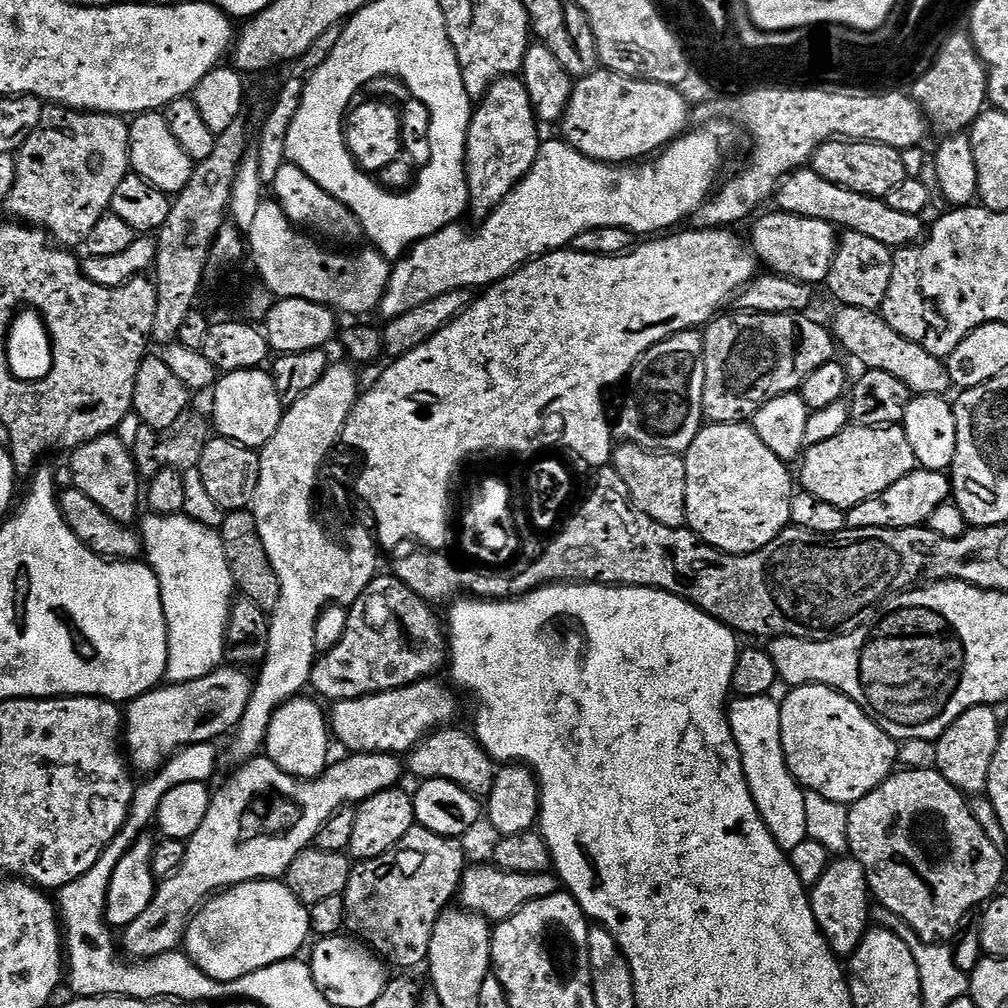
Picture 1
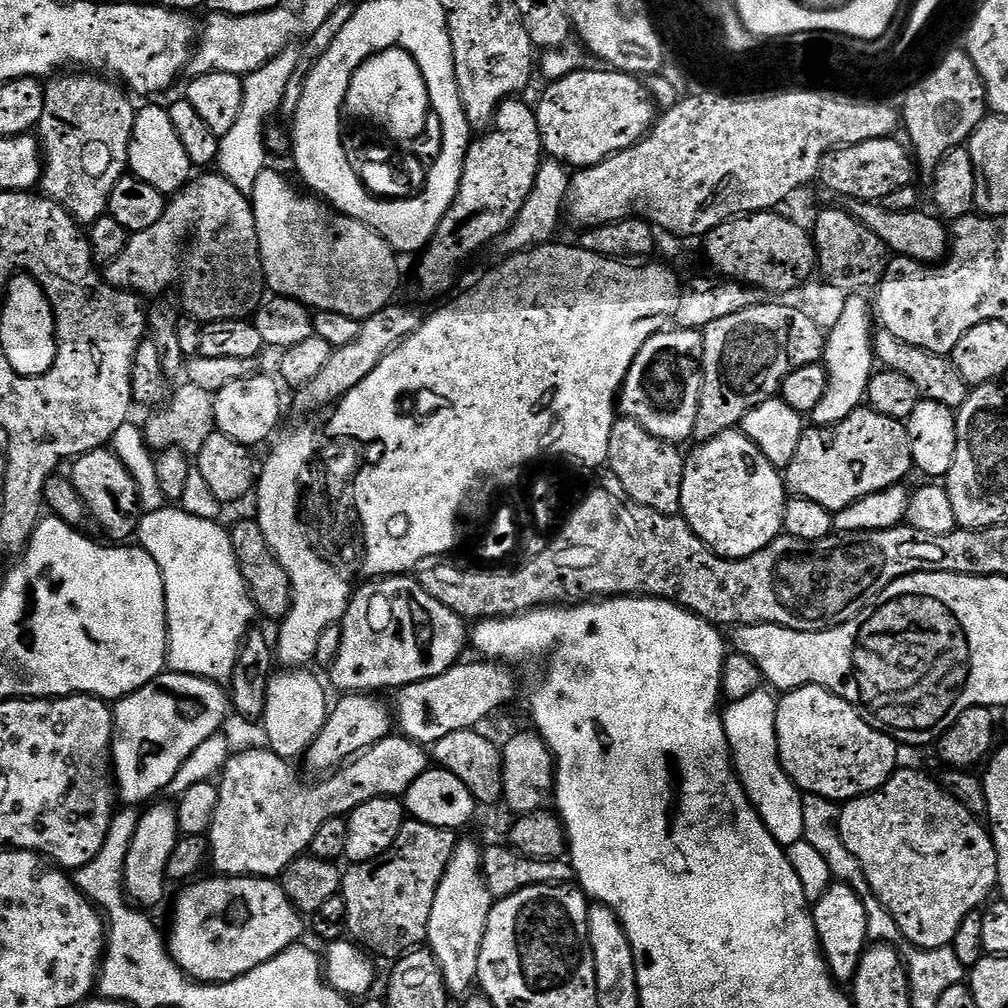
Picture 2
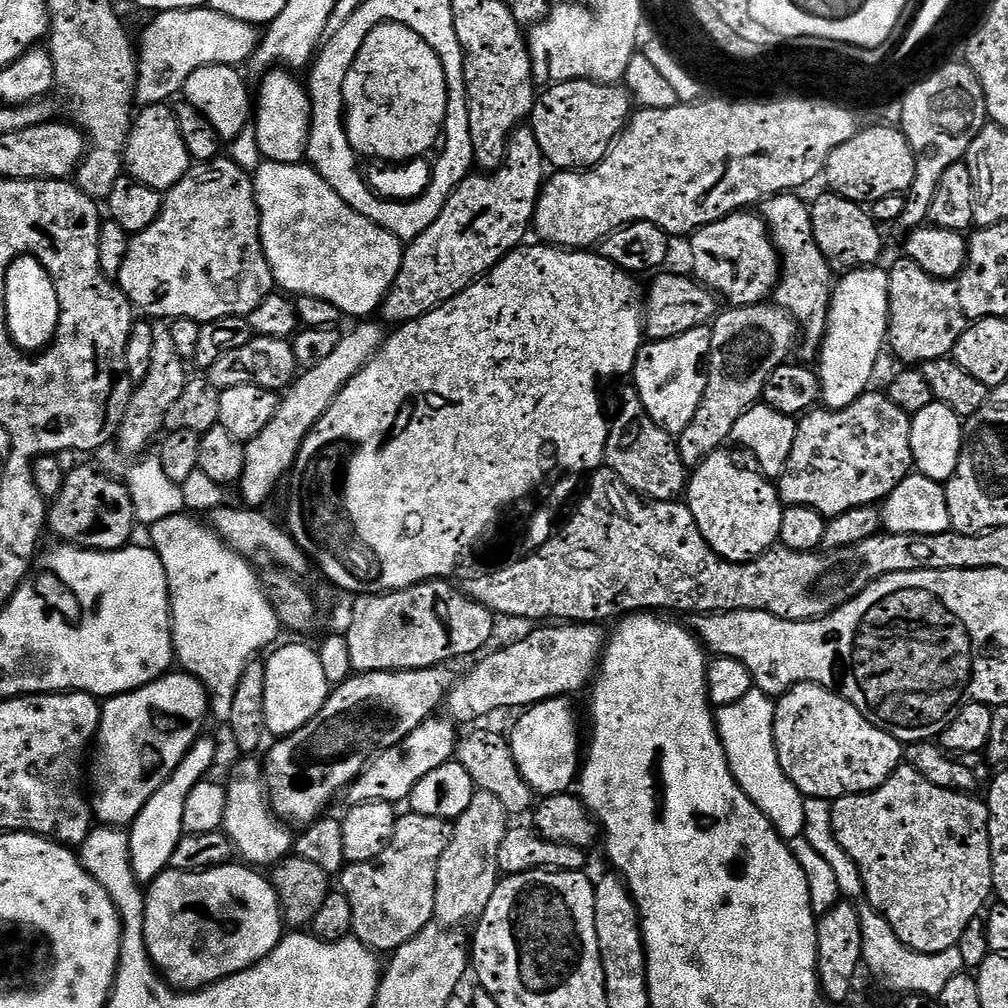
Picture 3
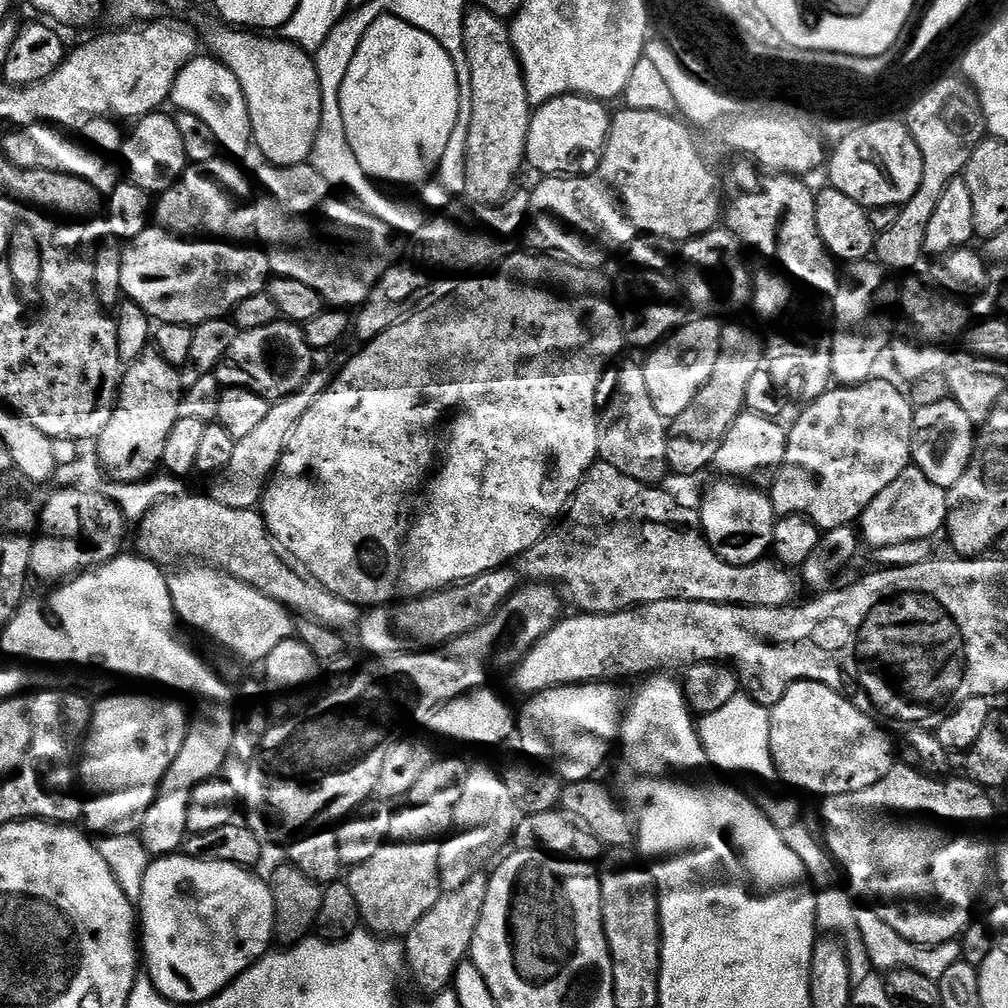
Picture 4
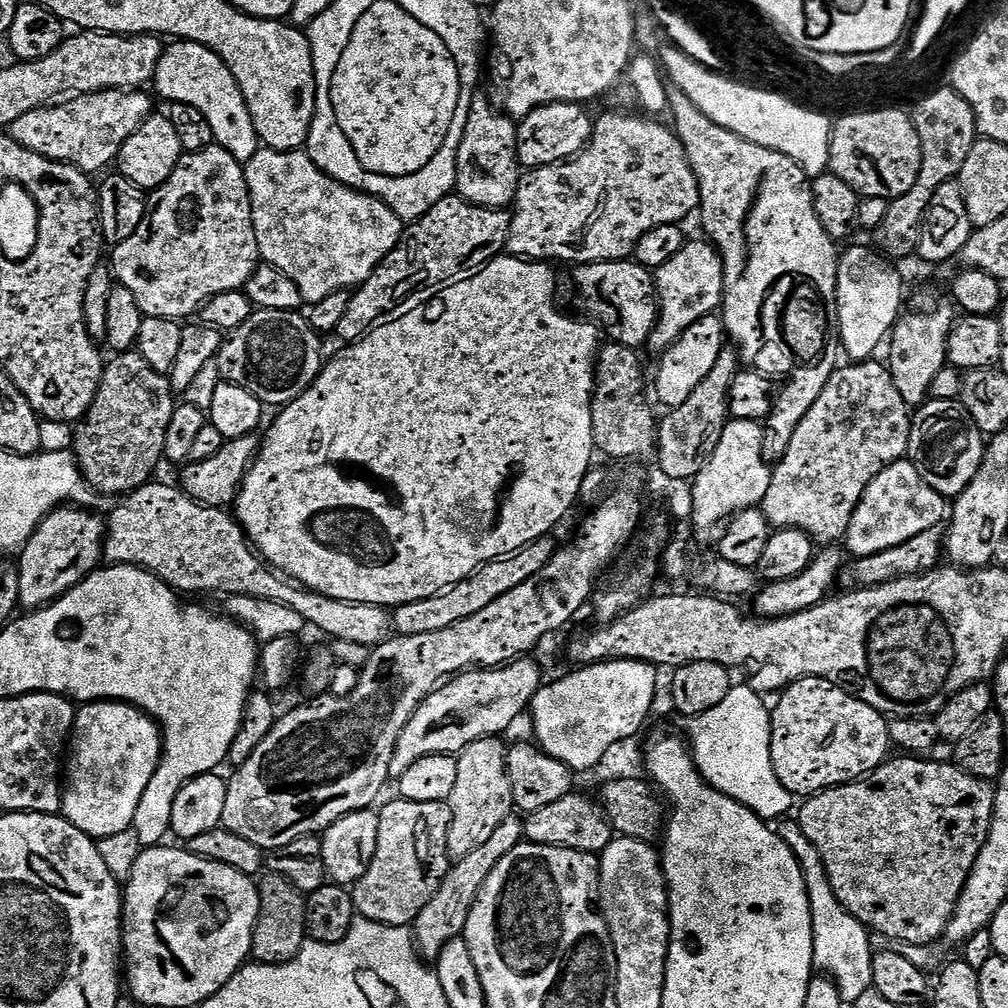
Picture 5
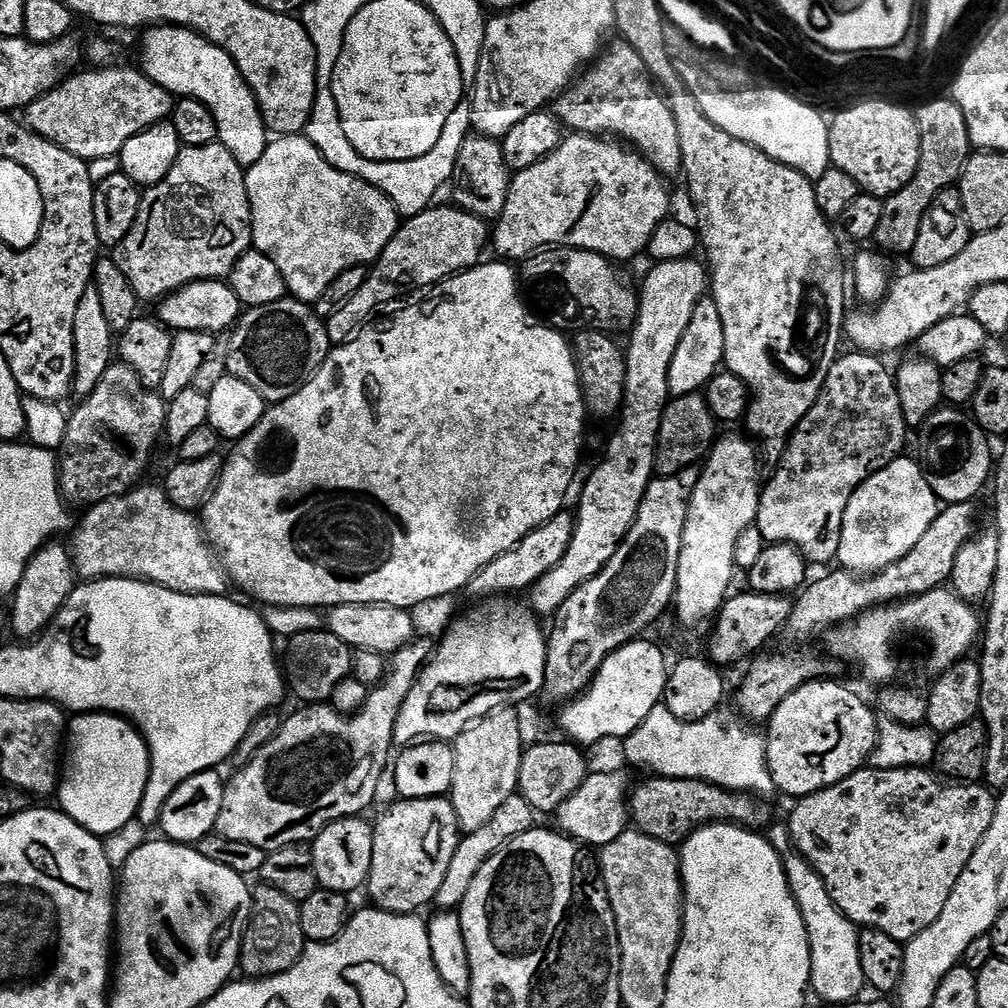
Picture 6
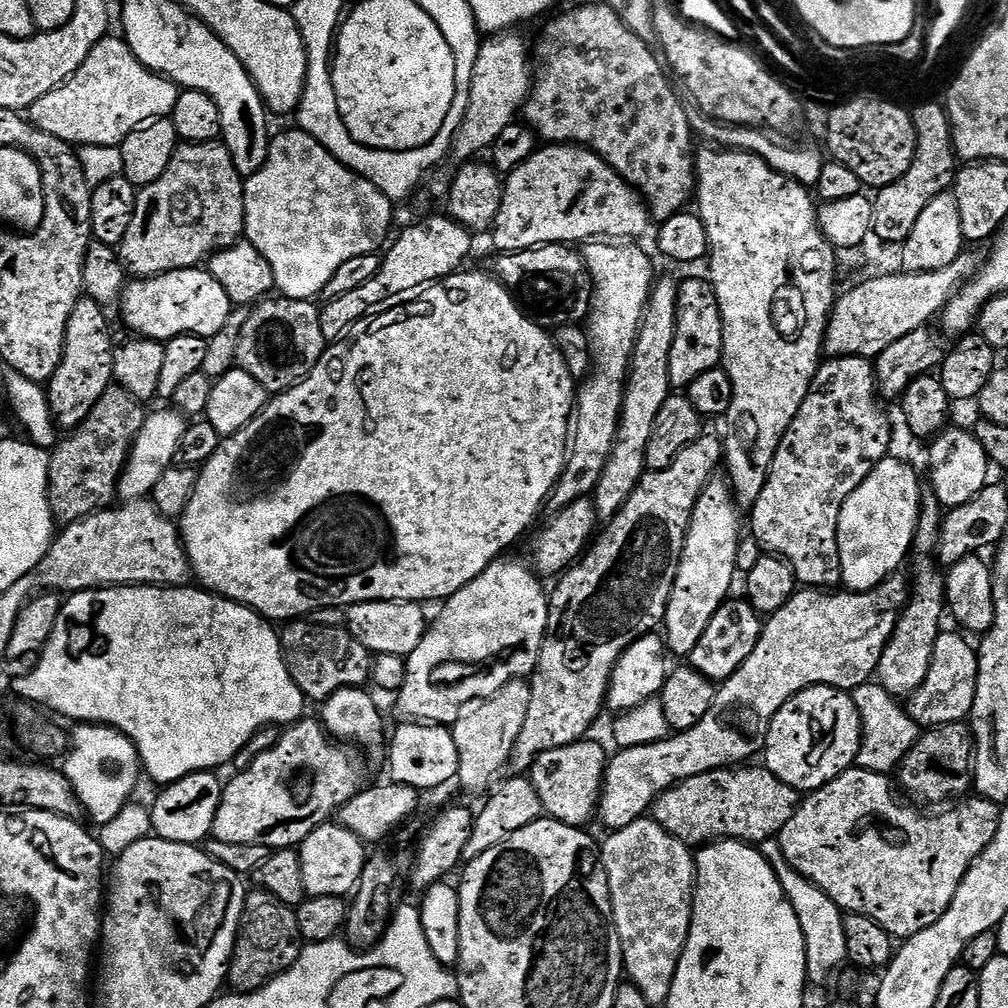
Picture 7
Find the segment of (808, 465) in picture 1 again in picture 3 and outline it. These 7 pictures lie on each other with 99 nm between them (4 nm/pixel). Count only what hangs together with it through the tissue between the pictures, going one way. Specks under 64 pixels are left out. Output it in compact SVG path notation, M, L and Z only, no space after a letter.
M883 391L863 392L850 406L825 408L805 412L799 417L794 438L794 450L786 462L784 475L778 481L778 491L785 505L806 506L831 518L846 514L846 510L876 506L913 471L910 450L912 422L909 413L903 412Z

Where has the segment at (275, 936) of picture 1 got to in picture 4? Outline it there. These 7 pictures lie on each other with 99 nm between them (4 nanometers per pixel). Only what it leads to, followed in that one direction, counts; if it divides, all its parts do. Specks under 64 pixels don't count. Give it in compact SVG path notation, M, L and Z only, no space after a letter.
M183 854L162 856L149 863L138 901L142 964L148 967L147 979L173 1005L203 1005L205 1000L223 992L256 961L269 955L276 931L276 903L271 883L267 879L259 880L254 873L230 862L206 862Z

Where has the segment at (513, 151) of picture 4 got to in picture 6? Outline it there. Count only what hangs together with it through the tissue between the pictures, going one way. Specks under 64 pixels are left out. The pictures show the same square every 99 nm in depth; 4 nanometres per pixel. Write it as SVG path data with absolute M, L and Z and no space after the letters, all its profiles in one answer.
M469 134L466 142L462 142L462 150L458 150L458 162L450 181L451 203L482 220L495 221L506 206L513 175L512 169L506 164L506 154L503 153L499 139Z

